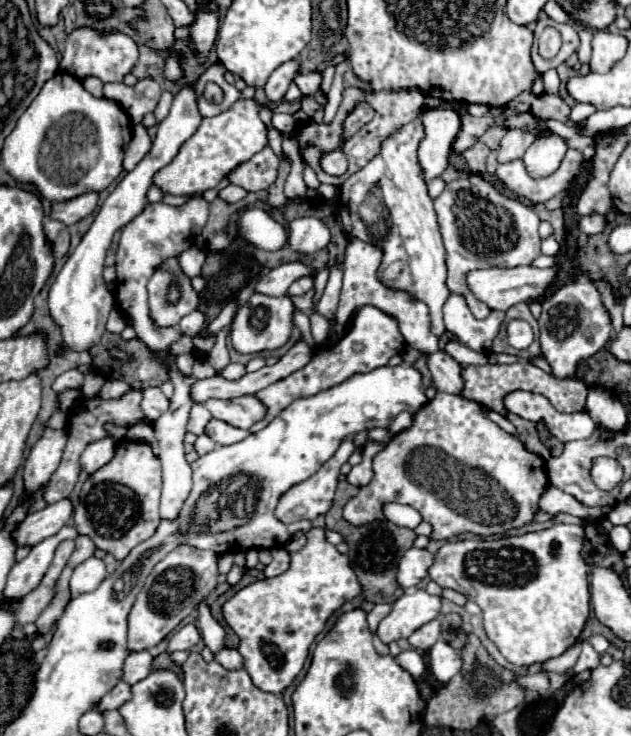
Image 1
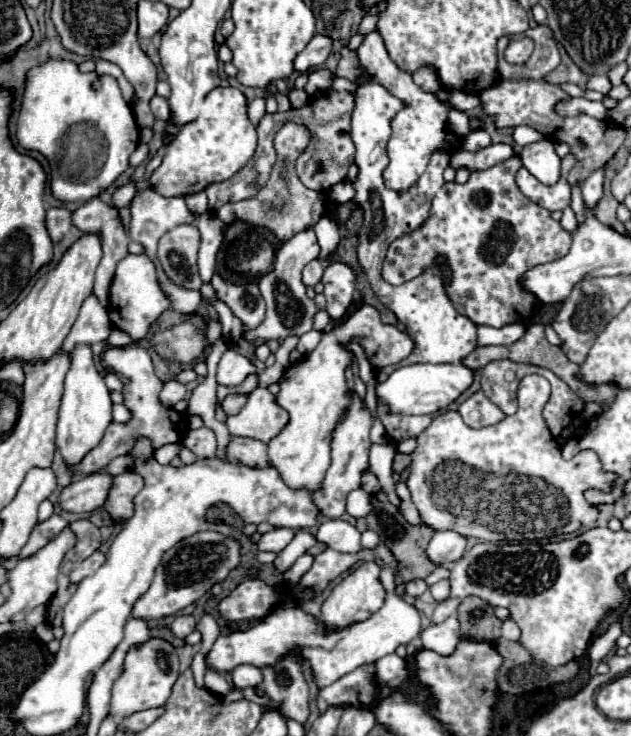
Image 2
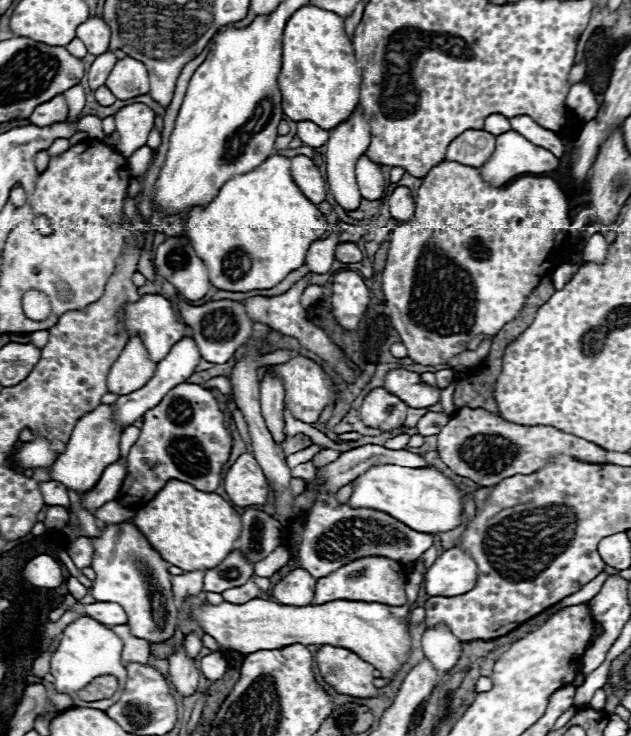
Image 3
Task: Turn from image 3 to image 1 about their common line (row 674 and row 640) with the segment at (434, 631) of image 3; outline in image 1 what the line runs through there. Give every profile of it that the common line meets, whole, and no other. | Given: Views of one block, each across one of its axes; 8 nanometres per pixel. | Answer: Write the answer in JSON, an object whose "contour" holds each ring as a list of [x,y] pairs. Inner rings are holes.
{"contour":[[[440,640],[430,648],[428,664],[430,664],[430,672],[432,672],[434,680],[440,684],[446,684],[460,672],[462,658],[460,658],[458,650],[454,650],[444,640]]]}

